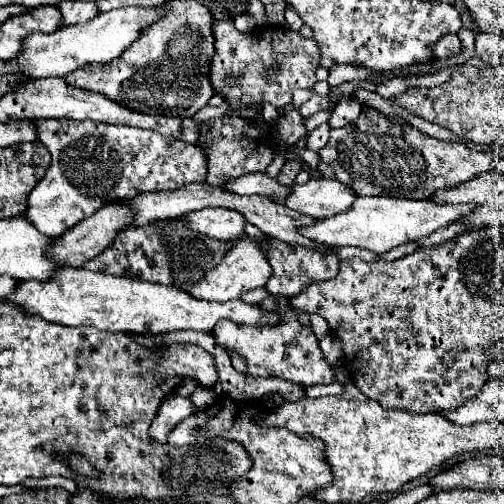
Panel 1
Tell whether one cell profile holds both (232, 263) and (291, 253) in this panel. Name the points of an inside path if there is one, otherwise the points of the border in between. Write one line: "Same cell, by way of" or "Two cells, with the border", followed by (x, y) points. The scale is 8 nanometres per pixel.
Two cells, with the border (257, 240), (258, 243), (261, 243), (264, 257), (267, 257), (267, 262), (272, 268), (271, 277), (265, 287)

